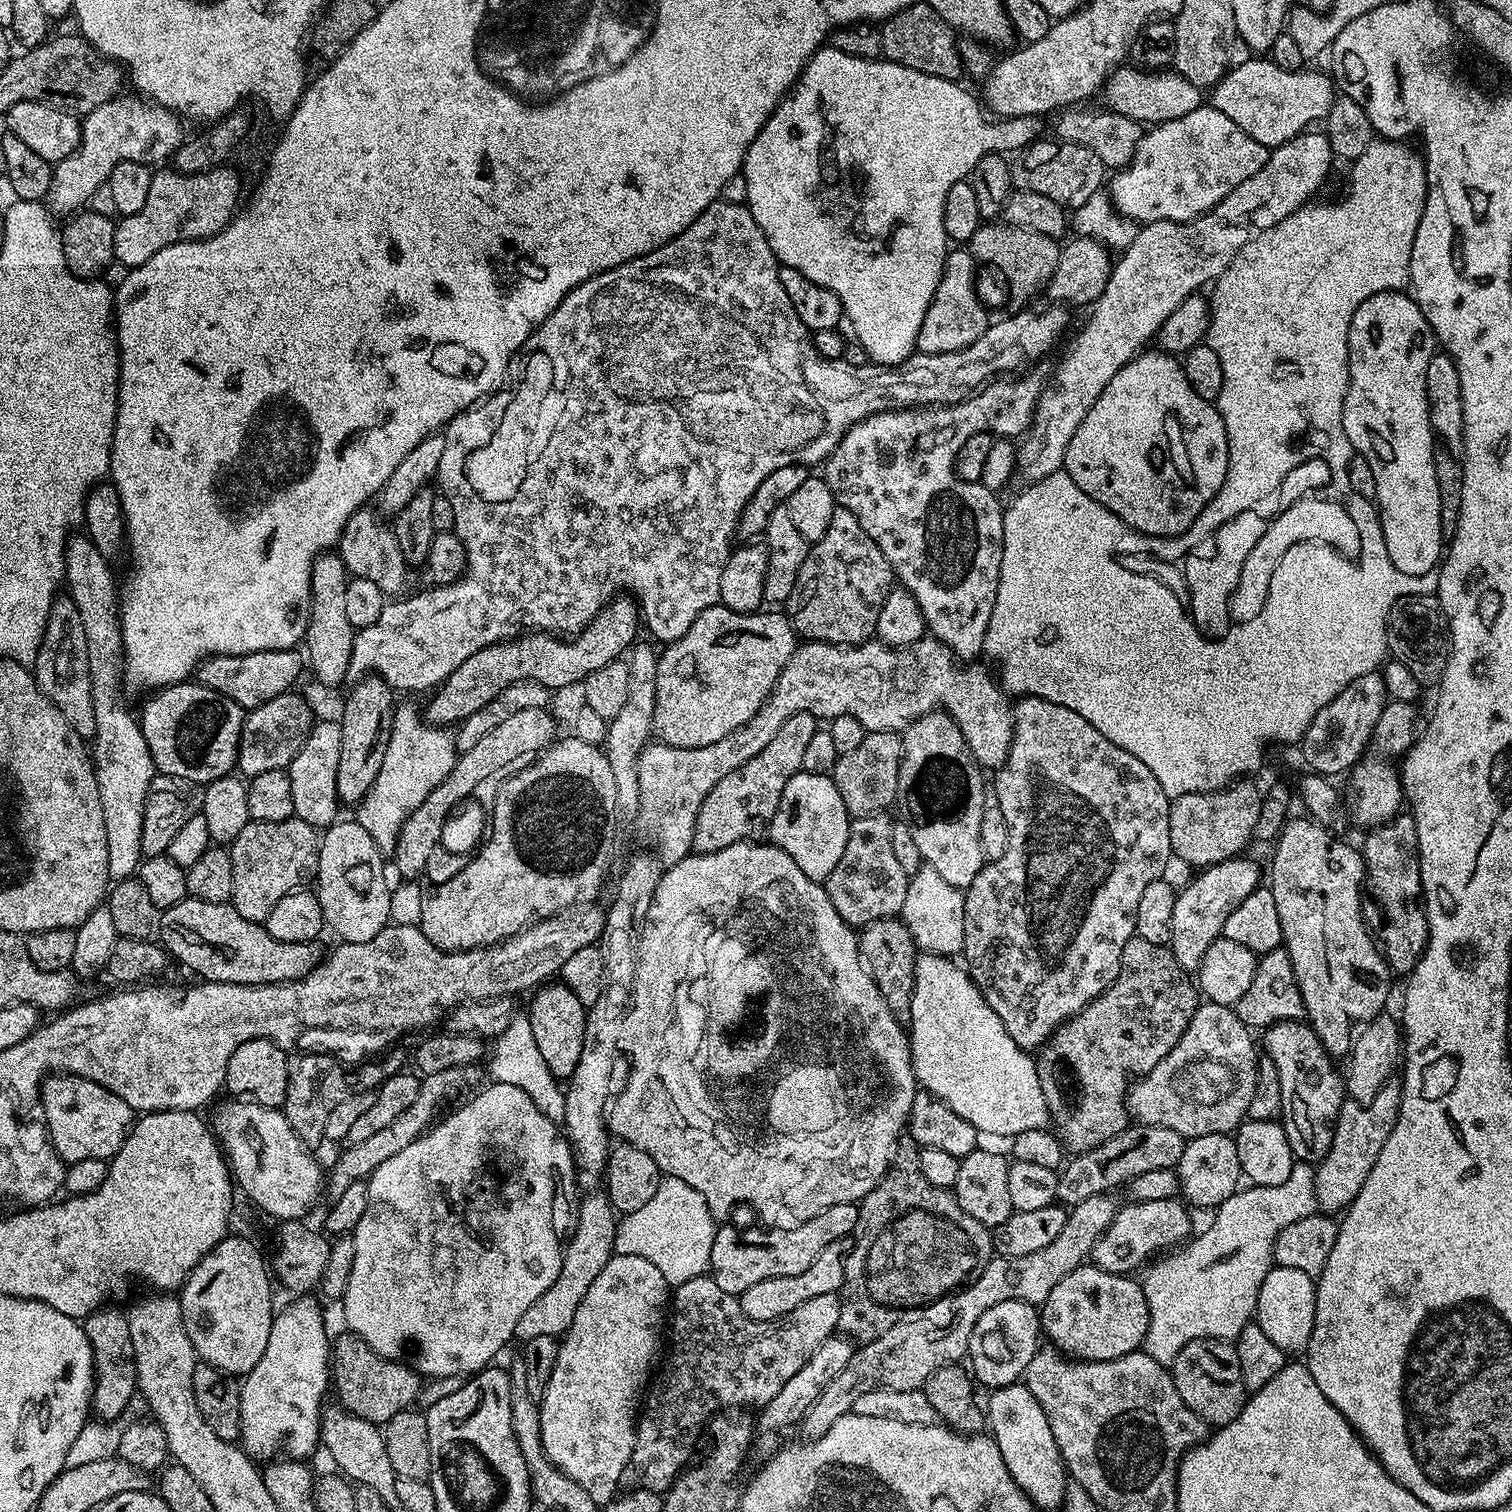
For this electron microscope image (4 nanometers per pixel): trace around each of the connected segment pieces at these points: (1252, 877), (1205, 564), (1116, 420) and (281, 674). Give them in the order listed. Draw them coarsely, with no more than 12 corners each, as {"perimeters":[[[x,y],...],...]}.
{"perimeters":[[[1233,858],[1176,893],[1170,947],[1196,969],[1226,918],[1261,887]],[[1249,510],[1220,524],[1209,560],[1187,569],[1197,625],[1225,619],[1227,597],[1269,521]],[[1141,351],[1066,446],[1093,505],[1199,516],[1228,435],[1181,361]],[[296,648],[209,656],[198,680],[251,710],[297,687]]]}

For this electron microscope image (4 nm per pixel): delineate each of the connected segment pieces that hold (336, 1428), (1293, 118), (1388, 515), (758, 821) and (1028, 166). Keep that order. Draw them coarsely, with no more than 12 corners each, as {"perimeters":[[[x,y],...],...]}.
{"perimeters":[[[325,1407],[322,1444],[349,1481],[398,1505],[377,1425]],[[1266,58],[1229,69],[1222,110],[1260,145],[1280,147],[1325,119],[1325,72]],[[1407,291],[1348,335],[1342,426],[1370,462],[1388,557],[1442,560],[1426,366]],[[799,712],[710,790],[692,835],[717,852],[771,825],[817,717]],[[1037,138],[1015,153],[1013,185],[1082,207],[1105,187],[1102,158]]]}

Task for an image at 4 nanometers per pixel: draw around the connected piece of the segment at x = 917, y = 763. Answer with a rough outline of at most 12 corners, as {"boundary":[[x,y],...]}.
{"boundary":[[943,710],[903,729],[899,803],[921,859],[966,890],[982,769]]}

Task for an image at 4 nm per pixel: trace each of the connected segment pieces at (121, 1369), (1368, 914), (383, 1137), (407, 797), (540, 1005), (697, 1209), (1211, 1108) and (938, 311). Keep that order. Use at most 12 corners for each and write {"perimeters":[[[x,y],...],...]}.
{"perimeters":[[[122,1311],[83,1317],[96,1385],[91,1411],[112,1422],[135,1395],[136,1361]],[[1411,815],[1364,840],[1364,922],[1393,973],[1428,938]],[[459,1068],[424,1076],[418,1098],[366,1142],[348,1144],[326,1176],[329,1197],[406,1150],[429,1127]],[[397,707],[354,808],[382,854],[458,759],[453,733]],[[545,982],[526,1009],[553,1076],[571,1078],[582,1054],[586,1006]],[[664,1178],[617,1223],[614,1252],[669,1285],[709,1271],[717,1221],[704,1195]],[[1204,1002],[1131,1085],[1128,1111],[1177,1137],[1235,1133],[1258,1052]],[[949,251],[915,351],[950,354],[987,330],[971,251]]]}

